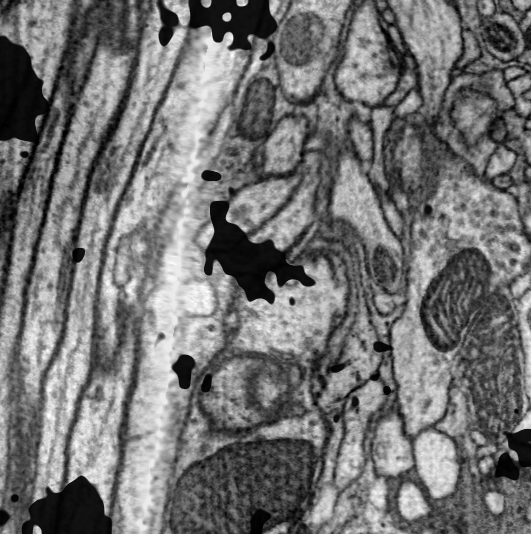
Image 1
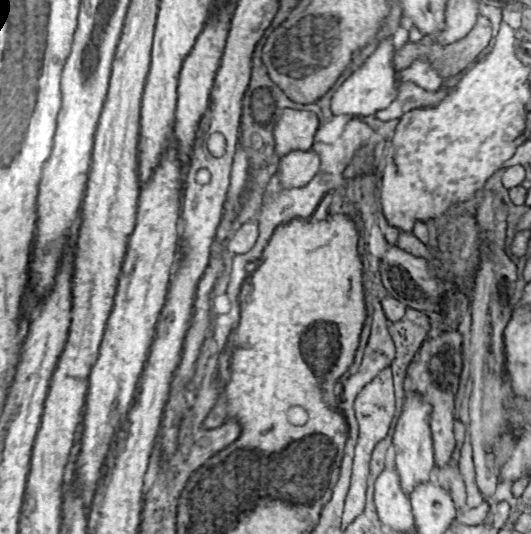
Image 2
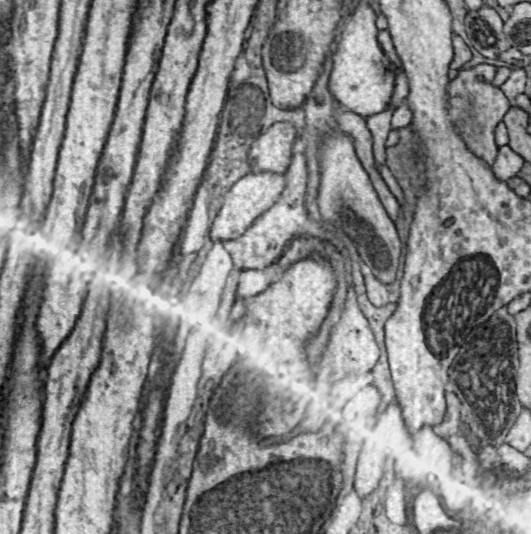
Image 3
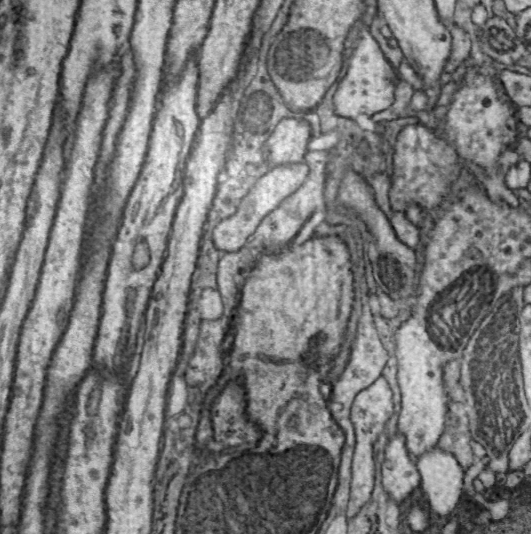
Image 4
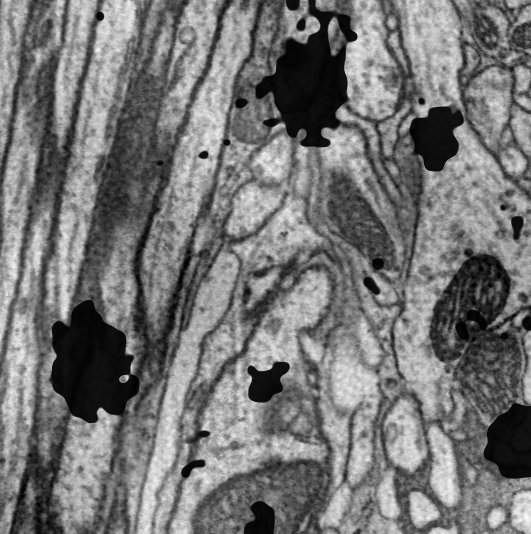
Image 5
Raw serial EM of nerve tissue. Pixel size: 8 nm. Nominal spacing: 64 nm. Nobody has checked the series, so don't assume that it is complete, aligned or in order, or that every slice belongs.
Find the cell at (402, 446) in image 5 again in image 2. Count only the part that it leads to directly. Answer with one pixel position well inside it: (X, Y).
(394, 506)

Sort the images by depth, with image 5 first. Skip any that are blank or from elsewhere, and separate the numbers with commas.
5, 3, 1, 4, 2

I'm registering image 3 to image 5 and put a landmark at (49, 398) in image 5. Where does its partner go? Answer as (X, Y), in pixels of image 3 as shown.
(56, 402)

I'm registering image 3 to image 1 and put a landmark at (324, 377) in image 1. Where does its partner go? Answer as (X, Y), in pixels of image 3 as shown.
(321, 379)

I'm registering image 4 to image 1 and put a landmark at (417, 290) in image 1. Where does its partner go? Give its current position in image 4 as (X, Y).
(422, 295)

